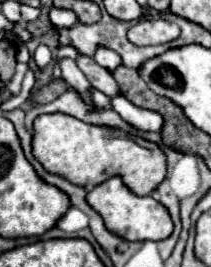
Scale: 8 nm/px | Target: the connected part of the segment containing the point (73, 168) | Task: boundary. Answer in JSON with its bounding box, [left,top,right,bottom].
[31,114,167,196]

